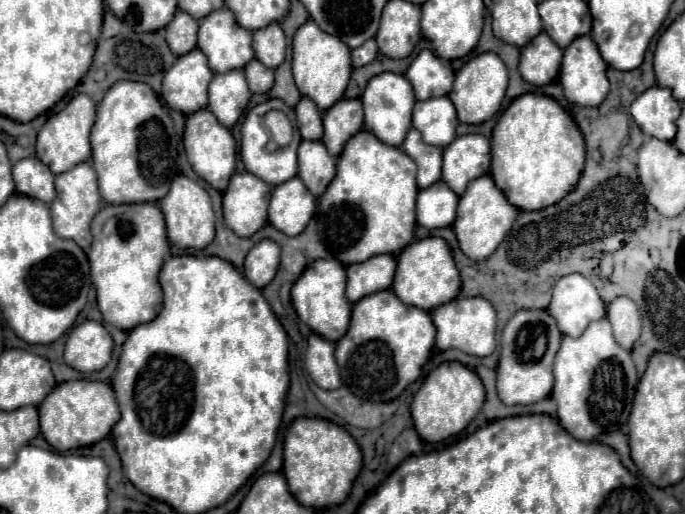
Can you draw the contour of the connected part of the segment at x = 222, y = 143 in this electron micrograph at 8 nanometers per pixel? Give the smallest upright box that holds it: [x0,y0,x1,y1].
[183,110,237,192]

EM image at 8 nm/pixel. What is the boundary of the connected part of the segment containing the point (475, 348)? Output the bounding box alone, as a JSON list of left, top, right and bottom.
[431,296,495,356]

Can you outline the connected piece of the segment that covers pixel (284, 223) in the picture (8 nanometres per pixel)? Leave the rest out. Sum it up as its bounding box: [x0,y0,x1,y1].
[269,178,315,236]

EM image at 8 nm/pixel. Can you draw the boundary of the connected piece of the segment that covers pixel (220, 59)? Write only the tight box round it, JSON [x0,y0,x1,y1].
[197,8,253,72]

